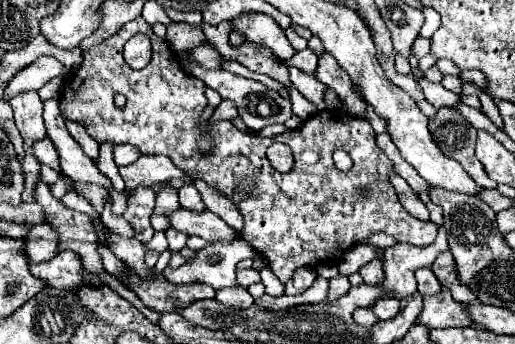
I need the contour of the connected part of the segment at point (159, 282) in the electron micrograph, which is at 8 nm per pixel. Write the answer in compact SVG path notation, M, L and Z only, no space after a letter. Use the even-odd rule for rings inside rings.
M164 251L160 255L150 279L136 275L136 271L132 271L126 265L126 271L120 275L120 281L128 289L132 289L146 307L150 307L158 313L160 311L174 311L174 307L178 307L178 305L184 307L184 305L188 305L188 301L214 297L214 289L208 287L206 283L192 283L192 285L168 283L164 279L164 269L168 265L168 257L170 257L170 251Z

